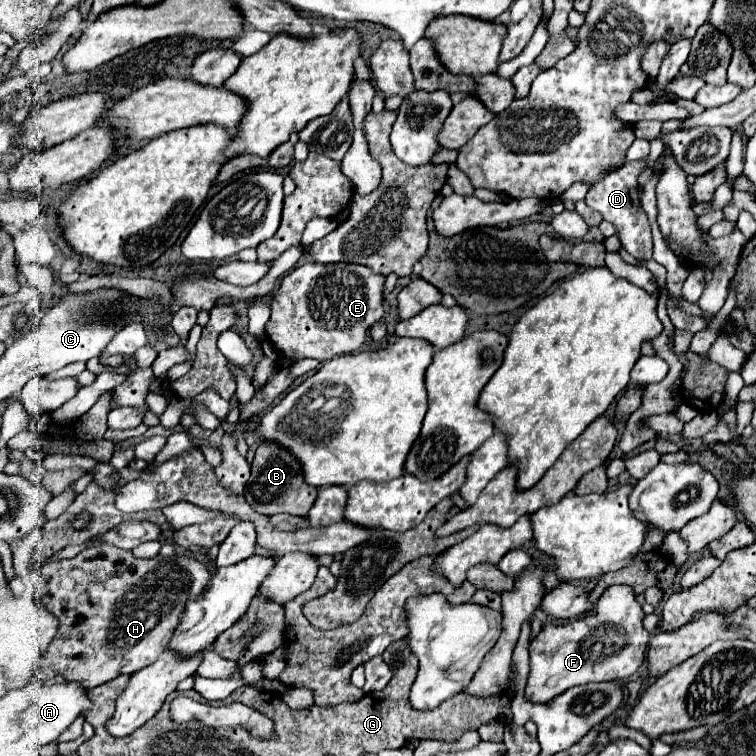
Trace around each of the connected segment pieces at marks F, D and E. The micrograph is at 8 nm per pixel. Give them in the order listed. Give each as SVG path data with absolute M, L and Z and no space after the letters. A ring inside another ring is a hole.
M612 586L596 602L592 614L568 624L542 626L540 634L530 642L530 674L526 684L526 700L546 704L560 692L586 682L628 680L644 662L650 634L642 626L644 612L634 598L632 588Z
M634 160L624 164L620 170L608 174L600 184L594 184L586 196L586 204L602 214L604 220L612 222L618 230L618 238L622 242L622 248L632 254L634 258L652 258L652 234L650 234L650 224L648 216L642 210L640 204L640 194L638 194L638 174L646 162Z
M308 262L294 268L284 276L280 288L272 296L272 316L266 324L266 338L284 356L278 360L278 370L268 378L264 388L256 390L256 396L248 404L240 404L240 422L262 414L274 398L290 388L292 380L288 376L292 364L302 358L324 358L352 354L366 342L368 328L378 322L384 314L382 288L384 276L374 274L370 268L360 264L318 264ZM334 278L334 280L320 280Z

